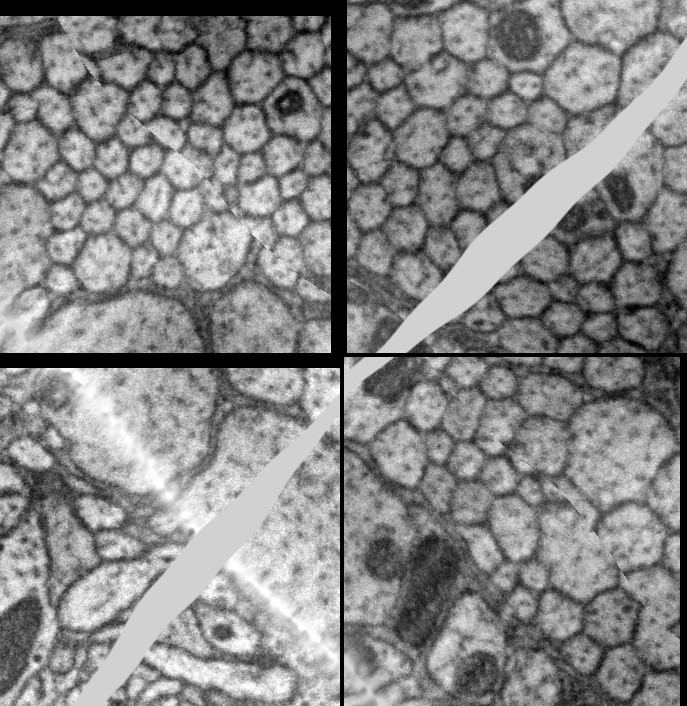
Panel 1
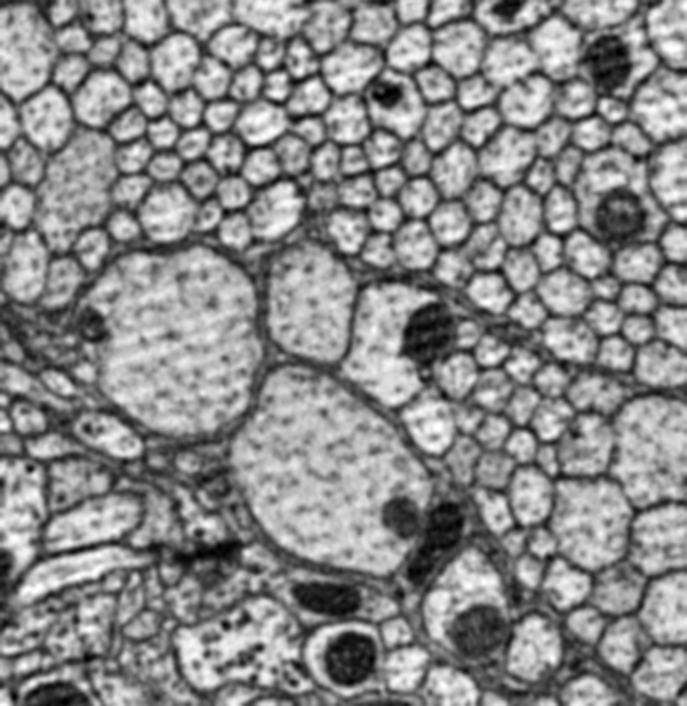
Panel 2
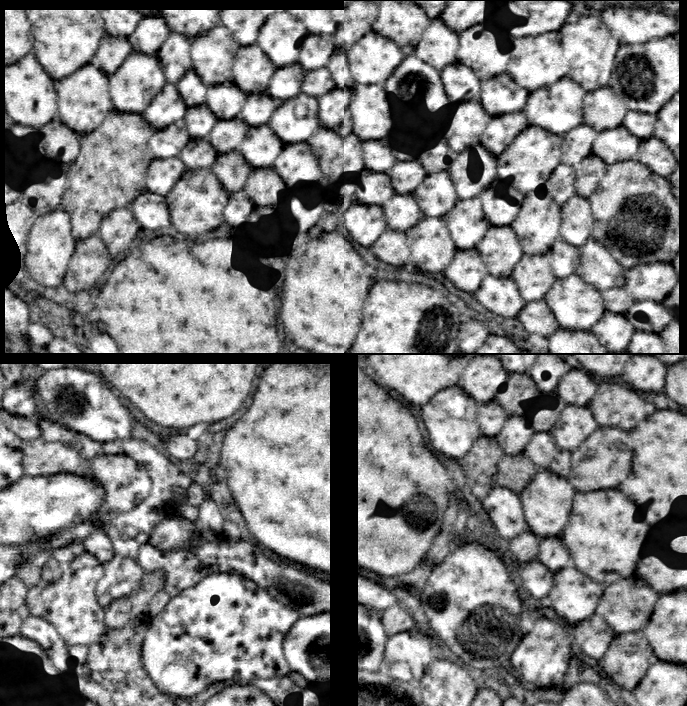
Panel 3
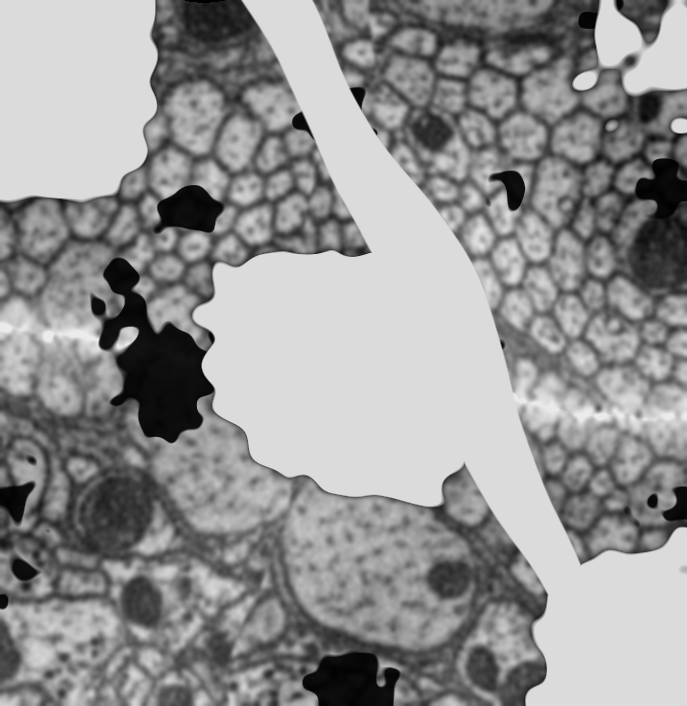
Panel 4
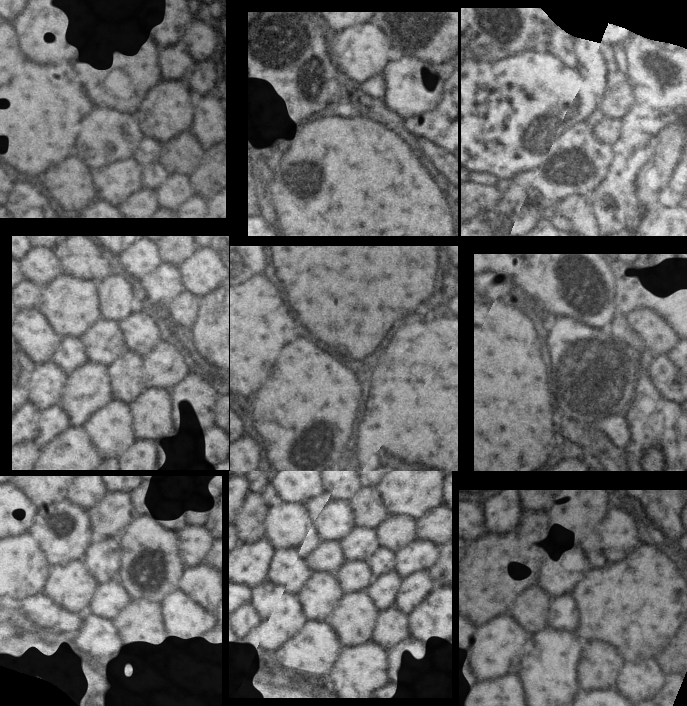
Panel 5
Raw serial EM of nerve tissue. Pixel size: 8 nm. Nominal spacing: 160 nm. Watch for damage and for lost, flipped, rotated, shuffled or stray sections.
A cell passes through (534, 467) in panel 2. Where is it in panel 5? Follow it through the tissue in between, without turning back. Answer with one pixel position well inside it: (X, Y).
(165, 111)

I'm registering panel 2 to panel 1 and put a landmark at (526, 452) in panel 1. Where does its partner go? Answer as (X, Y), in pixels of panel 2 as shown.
(571, 446)

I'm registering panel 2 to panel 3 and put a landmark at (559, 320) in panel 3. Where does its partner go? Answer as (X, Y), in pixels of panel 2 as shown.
(553, 317)

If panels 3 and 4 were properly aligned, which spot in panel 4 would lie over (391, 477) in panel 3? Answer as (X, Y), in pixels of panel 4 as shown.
(410, 547)

